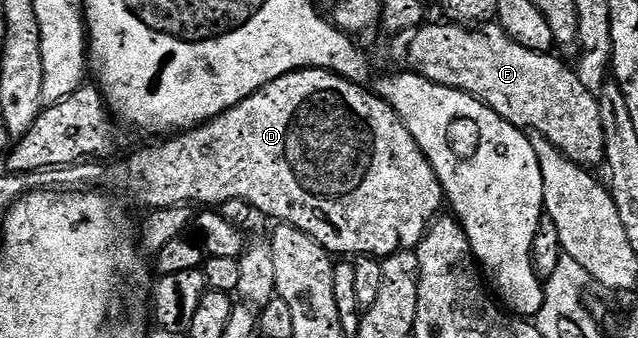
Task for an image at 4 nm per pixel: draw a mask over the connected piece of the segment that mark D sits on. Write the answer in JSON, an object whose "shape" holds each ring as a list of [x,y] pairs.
{"shape":[[[298,69],[296,73],[281,75],[281,79],[273,79],[273,83],[261,87],[252,97],[245,98],[220,117],[214,117],[213,120],[206,121],[204,125],[199,125],[195,129],[188,129],[182,135],[172,136],[167,139],[172,141],[167,141],[164,145],[155,145],[152,149],[143,149],[140,153],[133,154],[127,161],[127,189],[141,204],[147,205],[146,207],[152,210],[173,208],[188,203],[203,205],[199,207],[220,207],[227,200],[245,200],[256,214],[264,213],[267,217],[276,217],[274,219],[276,222],[305,231],[305,235],[317,239],[317,243],[321,243],[321,247],[325,247],[332,255],[343,253],[339,255],[366,255],[386,259],[400,250],[414,250],[423,242],[423,236],[440,216],[439,208],[442,205],[444,208],[445,194],[429,159],[423,154],[417,139],[413,139],[409,127],[405,127],[397,111],[378,93],[370,88],[367,88],[368,90],[363,88],[367,87],[346,81],[339,74],[330,73],[328,69]]]}

